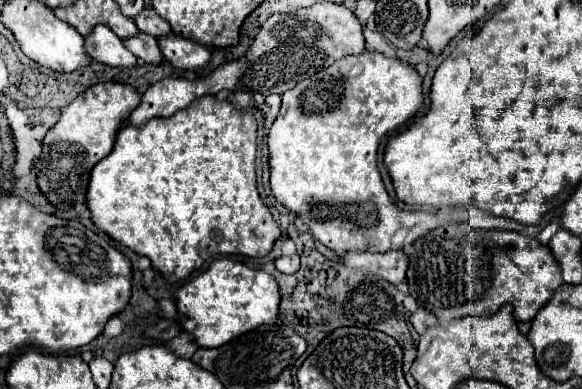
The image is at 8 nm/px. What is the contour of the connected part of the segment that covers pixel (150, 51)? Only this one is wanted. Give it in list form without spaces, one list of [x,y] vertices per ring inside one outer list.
[[[139,31],[139,35],[133,35],[133,37],[125,39],[123,43],[143,63],[161,63],[161,59],[163,59],[163,55],[159,51],[159,45],[157,45],[157,39],[147,35],[147,33]]]

